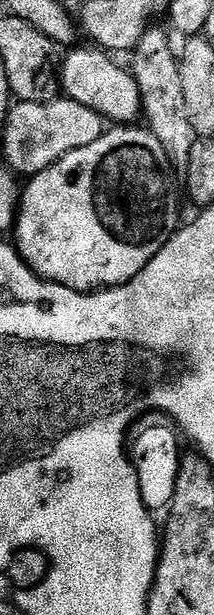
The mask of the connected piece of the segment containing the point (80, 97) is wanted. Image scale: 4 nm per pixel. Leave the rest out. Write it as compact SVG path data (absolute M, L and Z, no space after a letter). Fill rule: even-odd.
M97 47L90 49L75 48L75 53L67 52L60 70L60 85L69 100L80 103L92 111L102 114L110 123L134 123L143 116L142 93L129 68L117 65L109 52ZM70 53L70 54L69 54ZM114 60L114 61L113 61Z

